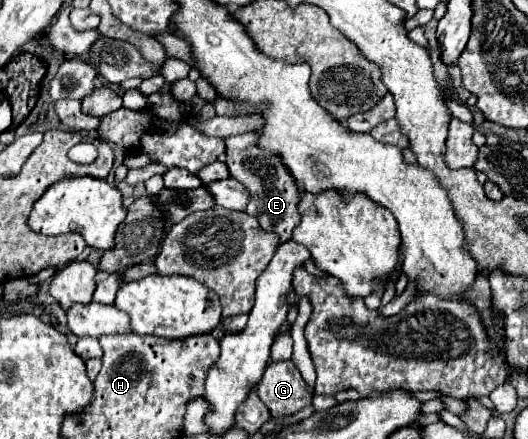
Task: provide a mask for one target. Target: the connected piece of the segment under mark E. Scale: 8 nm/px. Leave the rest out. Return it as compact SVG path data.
M256 132L224 138L226 166L230 170L230 176L242 182L252 194L252 200L246 206L246 212L254 214L266 232L274 232L278 234L280 242L286 242L292 238L292 230L300 224L300 214L298 214L300 192L298 192L296 182L288 174L288 170L282 166L280 158L258 148L256 140L258 140Z

